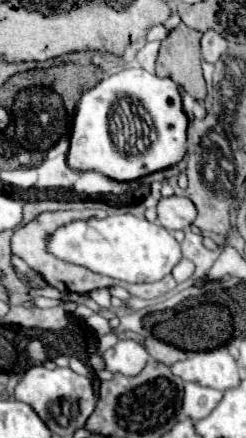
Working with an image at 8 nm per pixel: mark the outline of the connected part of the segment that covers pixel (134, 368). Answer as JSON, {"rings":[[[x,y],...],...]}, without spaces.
{"rings":[[[117,341],[117,345],[105,351],[103,359],[111,373],[139,375],[139,371],[143,371],[149,361],[149,353],[137,341]]]}

